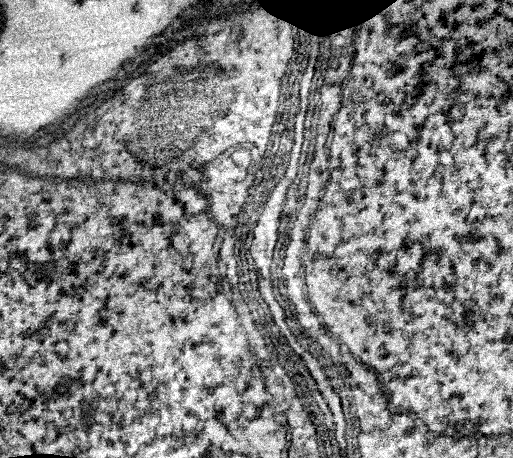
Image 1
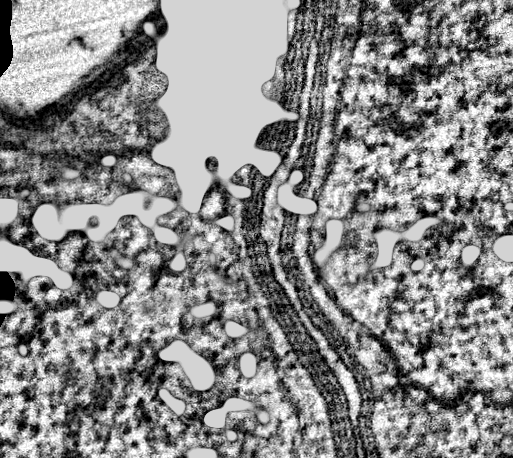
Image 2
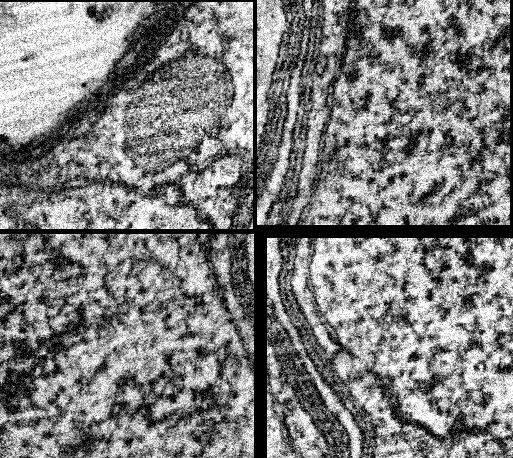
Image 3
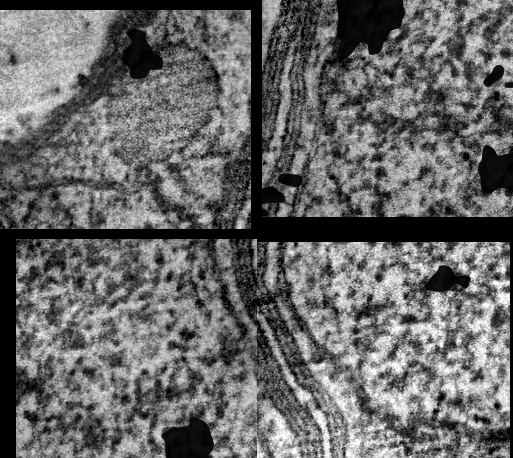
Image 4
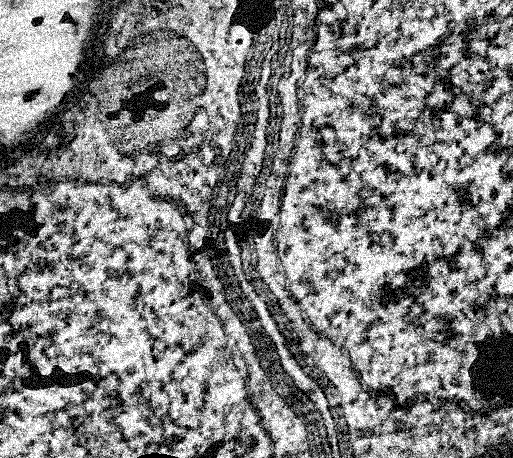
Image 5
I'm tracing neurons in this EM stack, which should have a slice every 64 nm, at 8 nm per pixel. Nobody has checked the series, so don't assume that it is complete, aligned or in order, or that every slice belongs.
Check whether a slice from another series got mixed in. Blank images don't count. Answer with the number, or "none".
none

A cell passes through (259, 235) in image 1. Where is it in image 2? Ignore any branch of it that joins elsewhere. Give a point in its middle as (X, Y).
(273, 217)

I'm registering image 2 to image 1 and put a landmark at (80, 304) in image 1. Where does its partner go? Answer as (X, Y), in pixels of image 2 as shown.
(92, 284)

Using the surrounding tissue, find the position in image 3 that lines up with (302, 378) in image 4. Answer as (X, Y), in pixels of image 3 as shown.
(327, 381)

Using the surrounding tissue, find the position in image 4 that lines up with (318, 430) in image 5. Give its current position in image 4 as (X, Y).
(313, 444)

